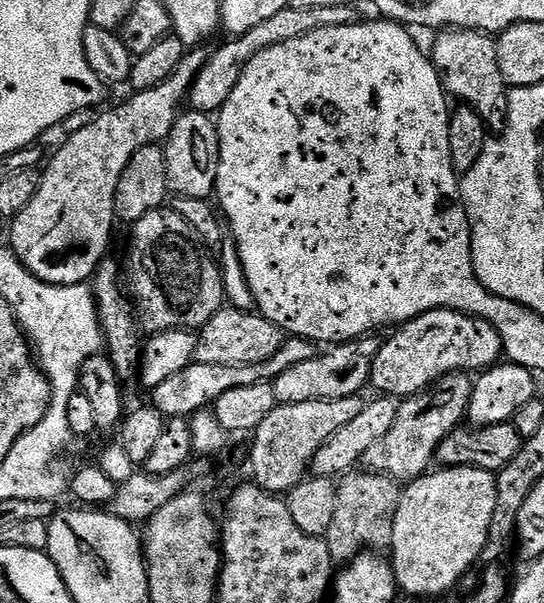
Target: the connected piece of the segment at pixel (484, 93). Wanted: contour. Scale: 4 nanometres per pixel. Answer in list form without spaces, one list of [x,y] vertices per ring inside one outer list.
[[[449,27],[435,32],[436,40],[430,47],[430,58],[440,78],[444,80],[445,92],[465,107],[472,107],[482,117],[485,128],[503,128],[508,120],[508,91],[498,69],[496,39],[483,31],[467,31],[465,27]]]

